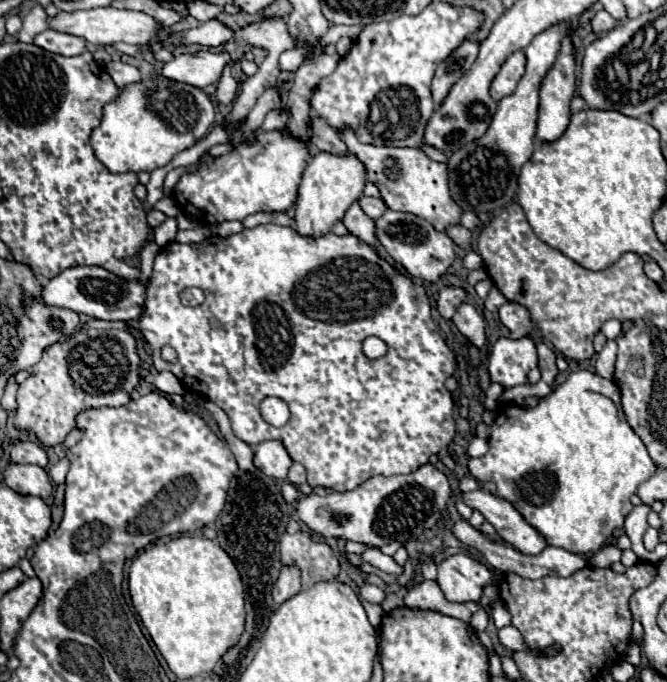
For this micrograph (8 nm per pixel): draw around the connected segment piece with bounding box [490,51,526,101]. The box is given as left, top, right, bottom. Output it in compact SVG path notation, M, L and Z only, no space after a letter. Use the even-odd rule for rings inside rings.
M516 51L506 59L500 73L494 77L490 85L490 97L494 101L500 101L502 97L514 93L520 77L524 75L524 65L526 65L526 57L522 51Z

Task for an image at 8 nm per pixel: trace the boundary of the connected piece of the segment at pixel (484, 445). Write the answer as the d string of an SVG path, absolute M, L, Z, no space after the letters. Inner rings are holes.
M474 437L468 445L468 455L470 457L482 457L488 449L488 441L486 439L480 439L480 437Z

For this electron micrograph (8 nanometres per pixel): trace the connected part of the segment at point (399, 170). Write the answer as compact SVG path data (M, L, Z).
M344 131L342 141L346 143L348 151L362 161L362 165L366 167L366 179L380 189L380 197L388 209L414 213L416 217L430 221L438 231L446 231L450 225L460 223L464 211L452 199L448 187L448 167L444 163L432 161L422 149L364 145L352 131Z

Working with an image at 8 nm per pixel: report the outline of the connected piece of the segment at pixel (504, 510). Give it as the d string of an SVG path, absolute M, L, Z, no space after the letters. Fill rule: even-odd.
M478 489L462 495L462 499L472 509L478 509L488 519L488 523L494 525L496 533L514 549L526 555L538 555L548 547L546 539L530 523L526 523L506 499L498 497L496 493Z

